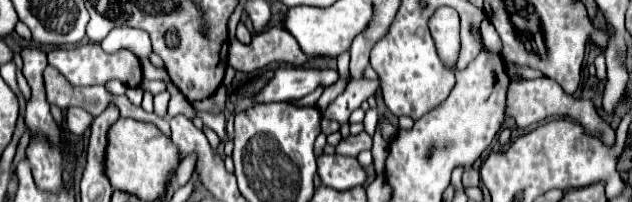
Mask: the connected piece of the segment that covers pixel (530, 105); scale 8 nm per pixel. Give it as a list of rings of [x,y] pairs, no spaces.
[[[541,76],[537,80],[519,80],[519,82],[511,80],[509,90],[507,90],[507,110],[505,110],[505,114],[509,118],[513,118],[519,128],[527,128],[535,122],[541,122],[541,120],[549,118],[549,116],[569,116],[569,118],[581,122],[581,126],[587,128],[587,132],[597,132],[607,142],[613,142],[613,136],[615,136],[613,128],[599,118],[591,100],[577,100],[577,98],[569,96],[555,80],[549,80],[545,76]]]

